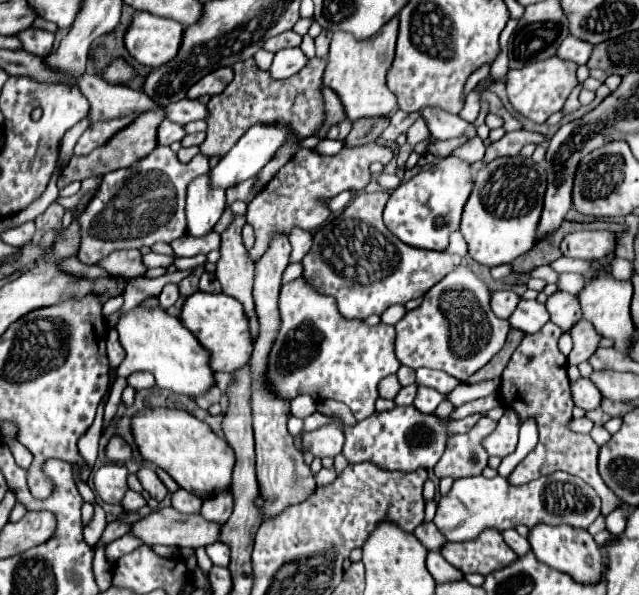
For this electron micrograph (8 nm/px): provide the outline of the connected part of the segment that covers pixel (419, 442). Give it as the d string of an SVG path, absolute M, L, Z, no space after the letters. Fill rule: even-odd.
M407 405L407 407L395 407L391 411L383 411L383 413L373 413L373 417L367 417L365 421L359 421L355 425L345 425L339 417L323 415L323 413L315 411L313 415L305 417L303 431L313 431L313 429L319 429L323 425L337 423L345 429L343 431L345 433L343 455L351 465L369 461L369 463L373 463L385 471L397 469L397 471L409 473L409 471L419 469L419 467L433 469L445 451L445 441L451 435L467 433L481 417L485 417L485 415L473 413L473 415L467 415L463 419L451 419L451 417L443 419L443 417L433 415L433 413L421 413L421 411L417 411L415 405Z

